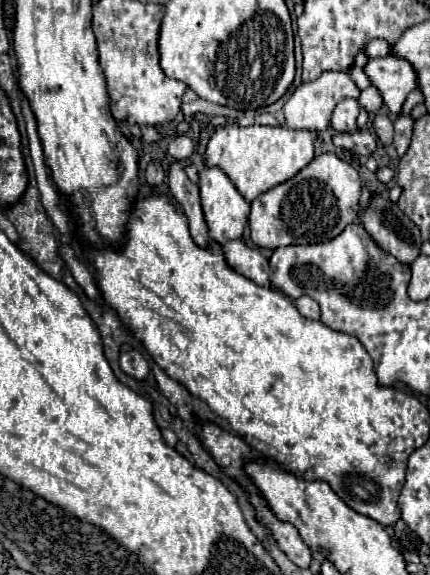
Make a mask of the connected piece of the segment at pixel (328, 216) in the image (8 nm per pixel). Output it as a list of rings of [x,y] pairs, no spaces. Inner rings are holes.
[[[334,154],[316,156],[294,178],[274,186],[250,202],[250,240],[258,248],[320,244],[338,236],[358,218],[362,182],[358,172]]]

